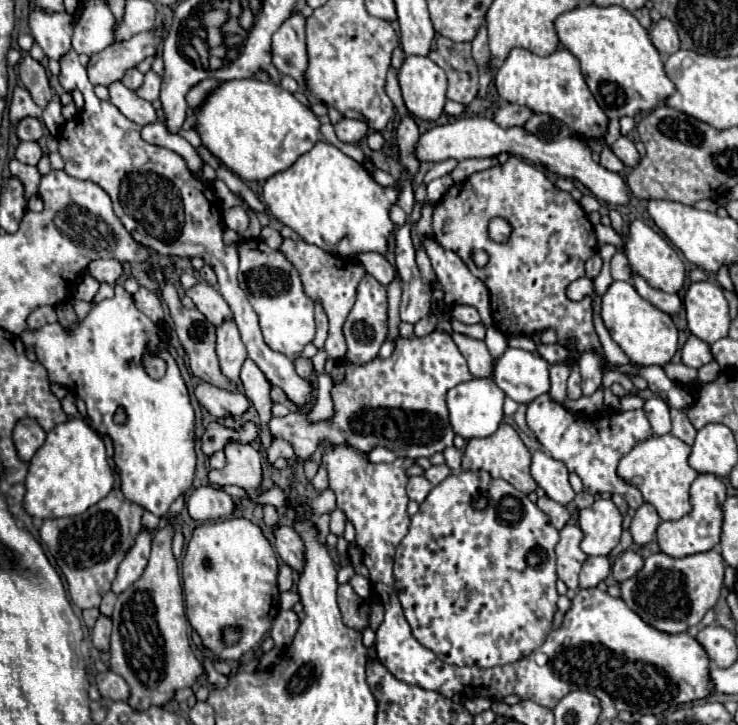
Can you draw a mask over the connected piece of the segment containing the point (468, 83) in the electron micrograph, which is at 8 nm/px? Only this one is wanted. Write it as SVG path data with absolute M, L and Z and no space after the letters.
M439 36L435 40L435 48L429 52L429 58L447 74L447 98L465 106L471 104L479 92L479 74L477 64L471 56L471 44L453 42Z

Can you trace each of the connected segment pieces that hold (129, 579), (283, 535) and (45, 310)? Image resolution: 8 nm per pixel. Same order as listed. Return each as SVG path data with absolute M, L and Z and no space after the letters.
M141 528L139 536L135 538L135 544L131 546L131 550L125 554L123 562L119 564L117 578L111 584L111 590L115 594L121 594L143 574L147 560L149 560L149 552L151 552L151 536L153 534L147 528Z
M289 526L275 528L275 546L283 562L287 562L293 570L303 572L303 540L299 540L299 534Z
M41 306L37 308L29 318L27 318L27 326L31 330L37 330L39 326L45 326L49 322L55 322L57 320L57 314L51 306Z

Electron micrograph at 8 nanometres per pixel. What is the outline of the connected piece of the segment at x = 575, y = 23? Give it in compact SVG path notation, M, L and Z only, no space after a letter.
M595 4L577 6L569 12L563 12L555 20L555 32L559 34L559 42L579 60L583 78L591 94L611 120L617 120L621 116L635 116L641 110L653 110L657 104L667 100L667 96L675 90L673 82L665 76L663 60L657 48L651 44L647 30L635 20L635 16L629 10L621 6L607 6L607 8L599 8Z

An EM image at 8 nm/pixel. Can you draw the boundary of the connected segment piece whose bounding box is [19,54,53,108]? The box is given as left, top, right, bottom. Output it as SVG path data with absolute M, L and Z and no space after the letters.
M25 54L21 64L19 64L19 78L21 78L23 86L29 90L31 98L35 100L35 104L45 108L49 104L53 92L51 92L51 86L49 86L49 80L47 80L43 64L39 64L29 54Z

